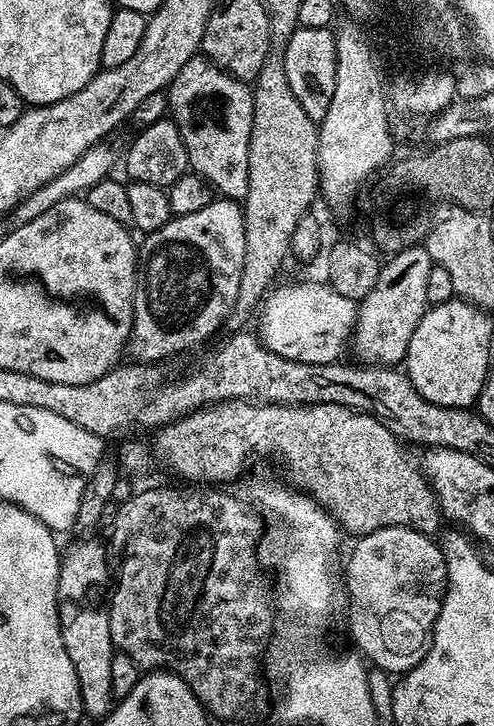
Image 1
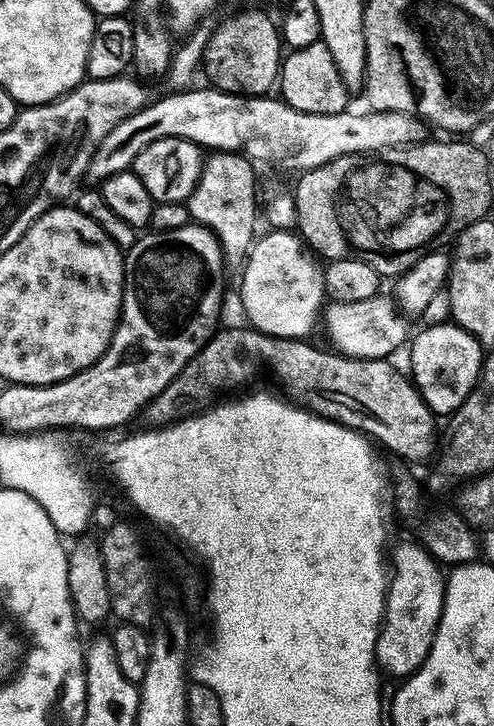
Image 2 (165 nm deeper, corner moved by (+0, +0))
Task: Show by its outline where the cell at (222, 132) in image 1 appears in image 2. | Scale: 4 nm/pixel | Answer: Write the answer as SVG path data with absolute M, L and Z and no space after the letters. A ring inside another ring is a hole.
M213 151L204 165L199 183L188 197L188 215L216 236L229 265L243 265L257 239L258 196L253 161L239 152Z

